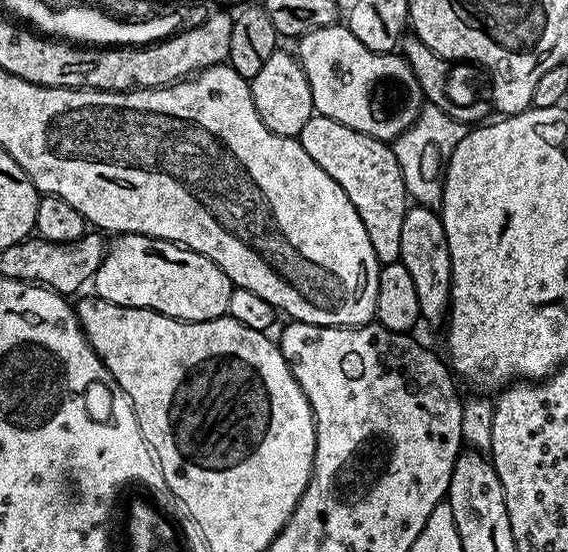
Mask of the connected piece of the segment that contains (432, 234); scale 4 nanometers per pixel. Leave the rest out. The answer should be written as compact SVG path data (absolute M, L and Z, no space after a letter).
M413 204L402 219L401 263L414 279L414 291L418 294L420 316L432 325L445 324L452 300L452 260L446 243L443 216L435 208Z

